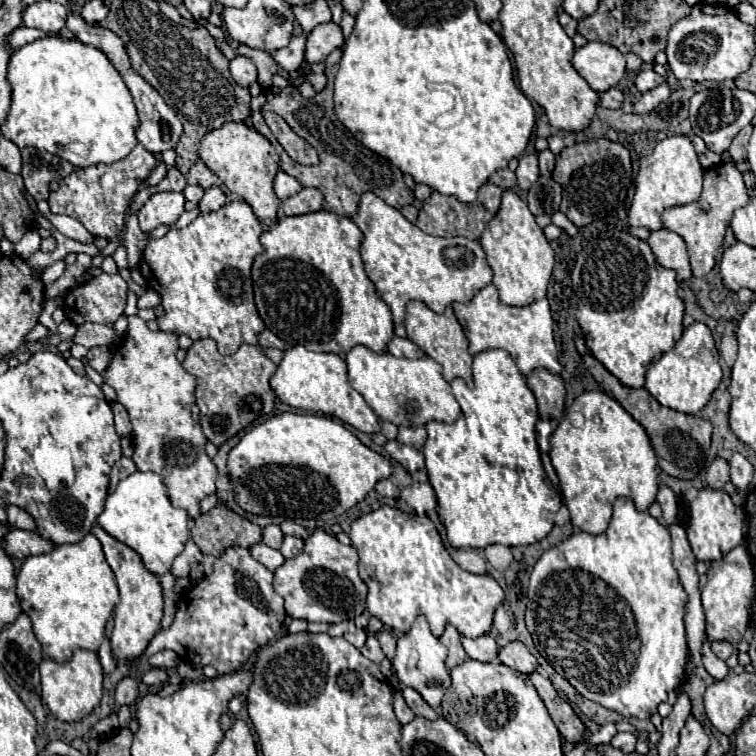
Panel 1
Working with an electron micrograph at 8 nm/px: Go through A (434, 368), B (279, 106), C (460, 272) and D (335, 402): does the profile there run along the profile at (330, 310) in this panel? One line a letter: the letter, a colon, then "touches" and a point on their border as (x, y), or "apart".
A: touches (365, 347)
B: touches (336, 213)
C: touches (367, 274)
D: touches (315, 351)

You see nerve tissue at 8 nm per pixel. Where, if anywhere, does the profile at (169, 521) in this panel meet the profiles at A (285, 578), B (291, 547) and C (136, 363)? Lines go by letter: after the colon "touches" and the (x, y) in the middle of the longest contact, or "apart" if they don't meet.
A: apart
B: apart
C: touches (167, 491)

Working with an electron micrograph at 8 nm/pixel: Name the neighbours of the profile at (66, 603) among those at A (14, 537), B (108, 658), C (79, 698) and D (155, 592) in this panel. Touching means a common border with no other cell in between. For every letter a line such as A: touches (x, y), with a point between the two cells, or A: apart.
A: touches (38, 553)
B: touches (100, 643)
C: touches (70, 655)
D: touches (109, 567)

